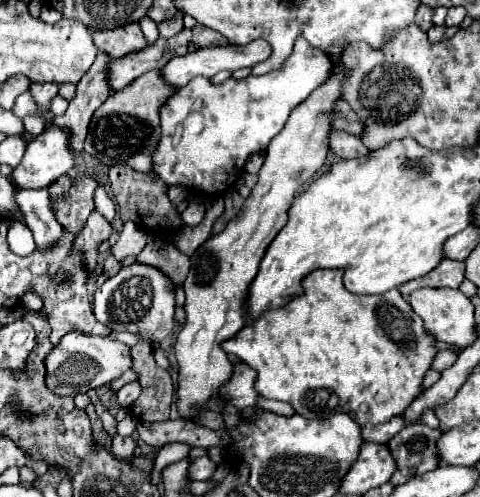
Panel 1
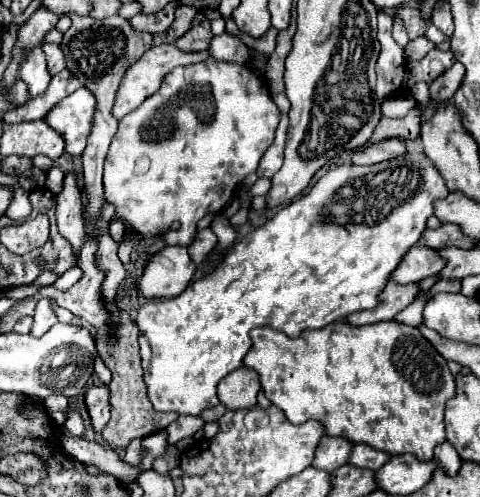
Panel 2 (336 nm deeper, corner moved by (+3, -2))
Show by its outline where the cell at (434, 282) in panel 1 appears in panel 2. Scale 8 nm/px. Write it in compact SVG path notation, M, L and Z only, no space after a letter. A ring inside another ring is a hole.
M388 283L384 291L378 295L378 305L372 311L360 311L360 315L348 315L348 319L344 321L354 327L362 327L378 321L390 321L398 311L402 311L414 301L416 293L418 293L416 285L400 287L396 283Z

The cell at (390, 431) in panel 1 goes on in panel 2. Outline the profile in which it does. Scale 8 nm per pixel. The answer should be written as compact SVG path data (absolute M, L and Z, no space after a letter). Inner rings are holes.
M324 435L316 447L312 467L332 473L334 469L344 465L344 459L348 459L348 451L352 451L352 443L344 443L344 439L332 439Z

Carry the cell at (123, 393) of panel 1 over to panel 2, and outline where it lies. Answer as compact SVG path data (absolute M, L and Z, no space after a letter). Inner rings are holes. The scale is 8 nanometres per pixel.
M104 385L88 387L84 393L84 403L92 421L94 431L100 435L110 419L110 391Z

